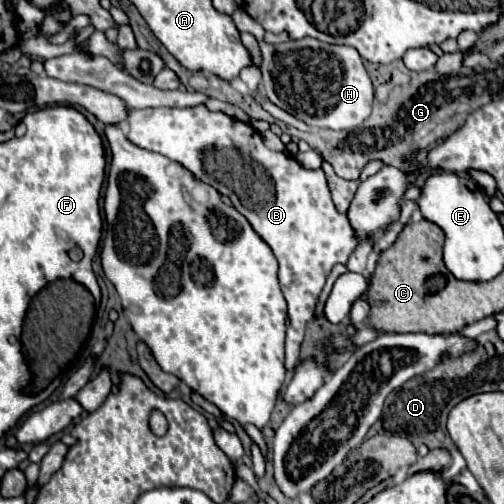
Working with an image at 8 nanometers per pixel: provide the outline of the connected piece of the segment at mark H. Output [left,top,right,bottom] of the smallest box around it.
[261,38,373,130]

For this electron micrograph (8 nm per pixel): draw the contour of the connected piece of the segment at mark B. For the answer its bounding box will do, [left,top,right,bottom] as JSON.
[127,106,361,370]

